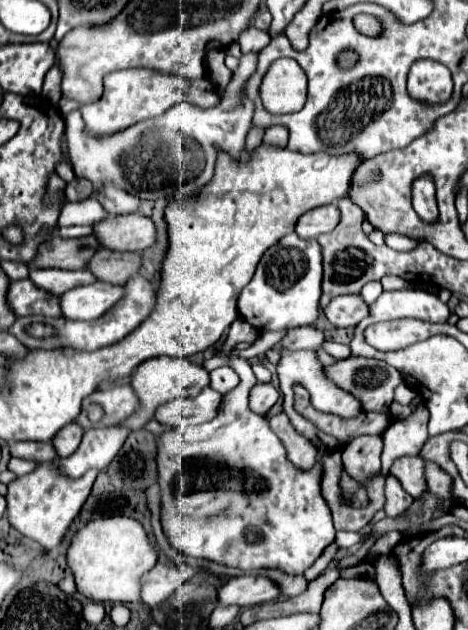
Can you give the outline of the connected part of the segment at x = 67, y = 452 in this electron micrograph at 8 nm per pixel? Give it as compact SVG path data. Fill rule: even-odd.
M67 424L65 428L61 428L61 432L57 432L57 436L53 436L53 448L57 452L57 458L67 458L71 456L79 444L81 444L81 436L83 436L83 428L79 424Z

